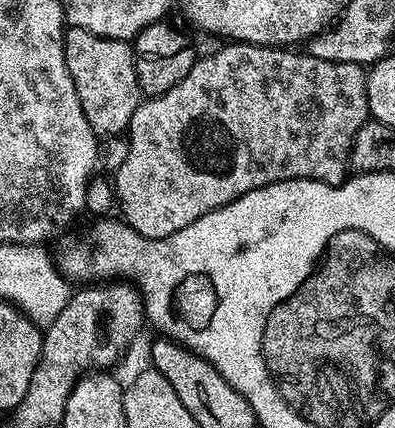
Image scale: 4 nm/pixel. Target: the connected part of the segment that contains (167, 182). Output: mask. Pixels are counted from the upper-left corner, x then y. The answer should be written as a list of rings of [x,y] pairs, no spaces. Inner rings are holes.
[[[229,42],[222,49],[218,49],[218,53],[214,53],[214,57],[197,59],[196,64],[190,69],[190,73],[186,73],[186,77],[182,77],[182,81],[178,81],[178,85],[174,85],[174,89],[161,95],[145,98],[134,113],[126,132],[128,140],[126,161],[122,161],[120,168],[114,172],[115,202],[118,204],[118,211],[121,211],[119,214],[122,216],[123,222],[146,239],[161,239],[194,221],[198,221],[198,217],[206,217],[206,213],[224,207],[238,197],[259,187],[264,187],[267,183],[277,183],[287,179],[317,179],[336,187],[344,182],[350,171],[348,158],[350,149],[354,145],[354,137],[358,133],[358,129],[362,129],[362,125],[369,122],[370,119],[368,76],[365,68],[353,63],[322,61],[307,53],[299,55],[296,51],[299,50],[255,47],[253,43]]]

